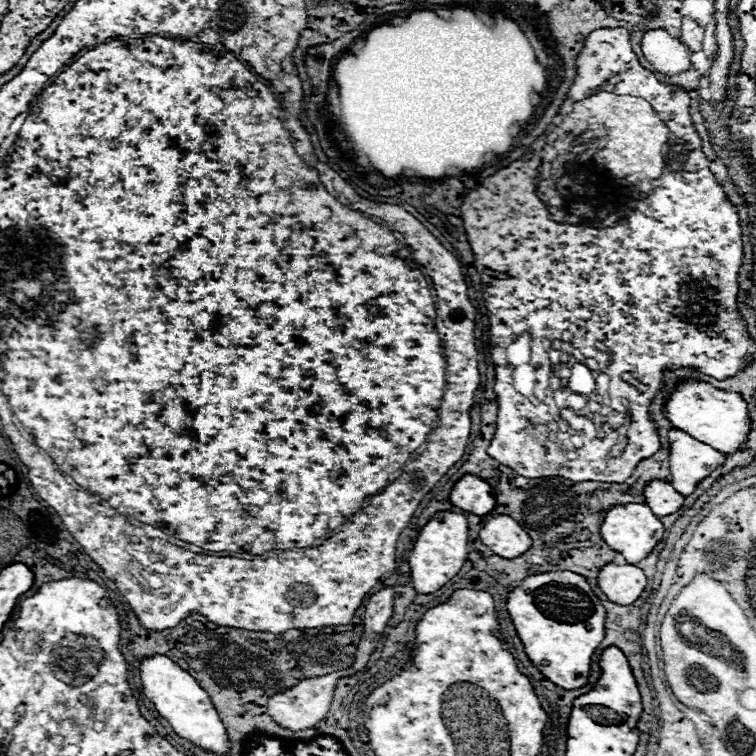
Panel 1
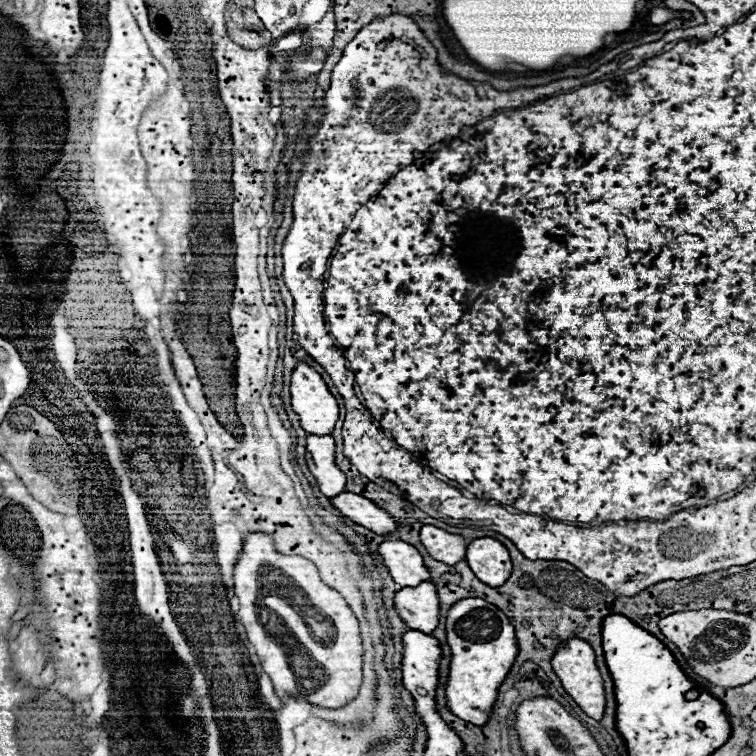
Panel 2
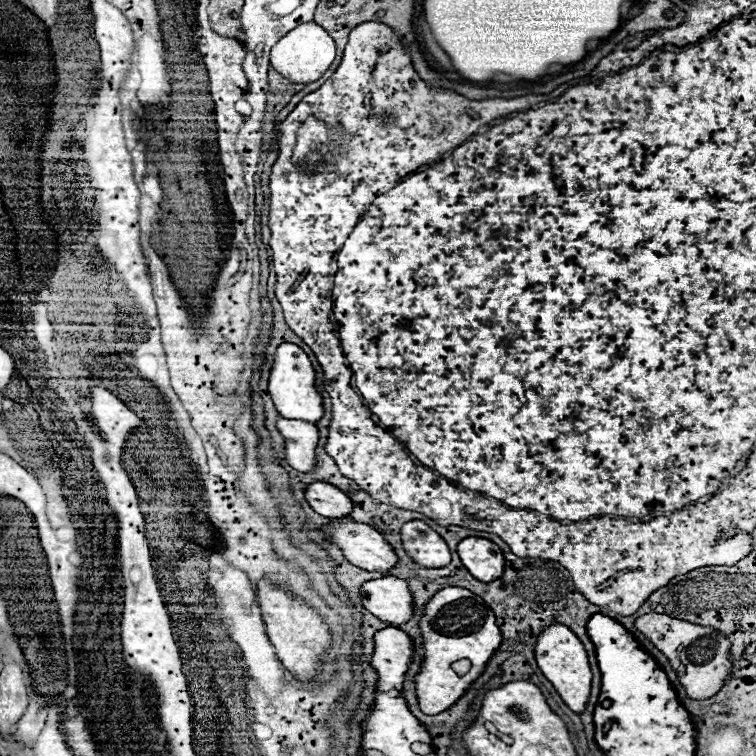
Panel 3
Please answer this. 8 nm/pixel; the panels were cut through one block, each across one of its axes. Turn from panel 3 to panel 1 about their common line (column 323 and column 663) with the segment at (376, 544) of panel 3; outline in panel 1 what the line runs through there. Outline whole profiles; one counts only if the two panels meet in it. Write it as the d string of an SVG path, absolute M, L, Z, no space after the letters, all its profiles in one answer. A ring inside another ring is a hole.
M618 504L618 506L610 506L606 510L606 516L600 524L600 536L604 536L604 542L620 552L626 562L640 562L642 558L646 558L654 546L662 540L662 536L654 536L656 532L662 532L664 526L660 522L660 518L646 506L646 504Z

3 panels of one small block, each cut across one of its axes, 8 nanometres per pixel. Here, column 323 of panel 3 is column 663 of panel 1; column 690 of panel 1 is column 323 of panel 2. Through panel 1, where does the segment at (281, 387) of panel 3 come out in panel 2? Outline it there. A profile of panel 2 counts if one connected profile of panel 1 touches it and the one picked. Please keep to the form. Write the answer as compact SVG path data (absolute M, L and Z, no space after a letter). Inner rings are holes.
M300 362L292 374L290 394L292 408L308 434L332 434L338 420L338 402L316 370Z

